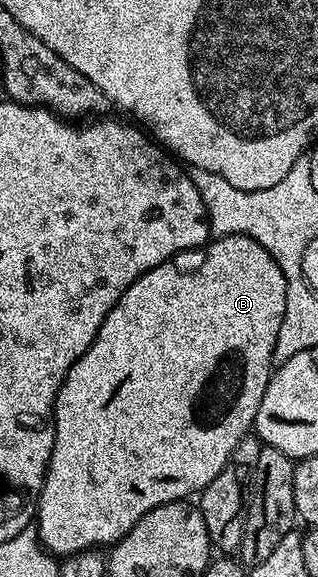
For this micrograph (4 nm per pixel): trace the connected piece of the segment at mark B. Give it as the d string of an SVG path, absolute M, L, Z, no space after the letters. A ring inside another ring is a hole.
M231 233L228 237L211 240L205 255L203 266L198 270L186 272L167 263L157 265L155 269L137 277L112 307L112 311L108 311L96 339L88 351L80 355L58 388L54 400L52 455L46 468L46 477L42 480L42 490L36 498L36 532L41 548L47 554L65 559L102 547L98 545L114 546L121 537L128 535L128 531L132 531L132 527L136 527L136 523L140 523L144 515L148 515L148 511L189 498L189 493L197 494L208 487L208 483L212 483L212 479L224 471L224 463L228 463L232 451L236 451L236 443L240 443L240 439L253 430L256 411L260 411L260 399L264 399L264 391L270 382L276 335L280 335L280 323L286 310L286 280L270 252L244 233Z

